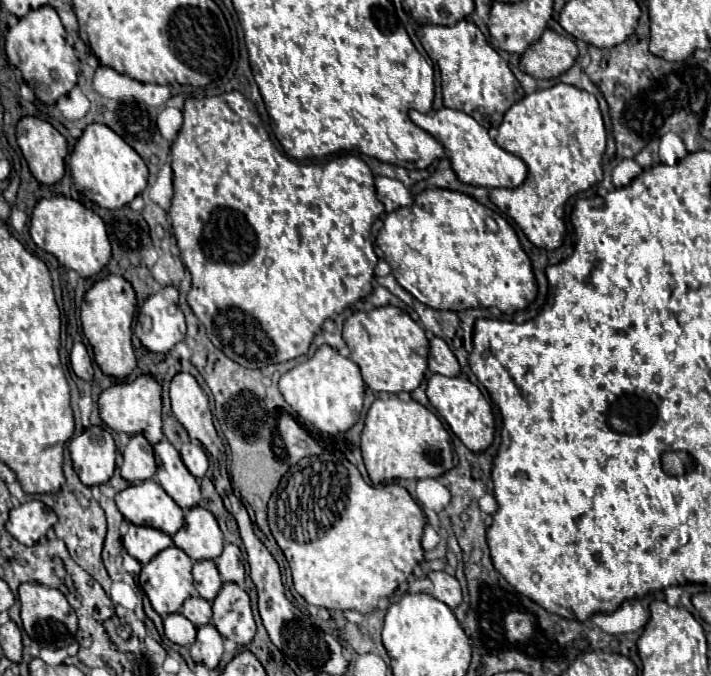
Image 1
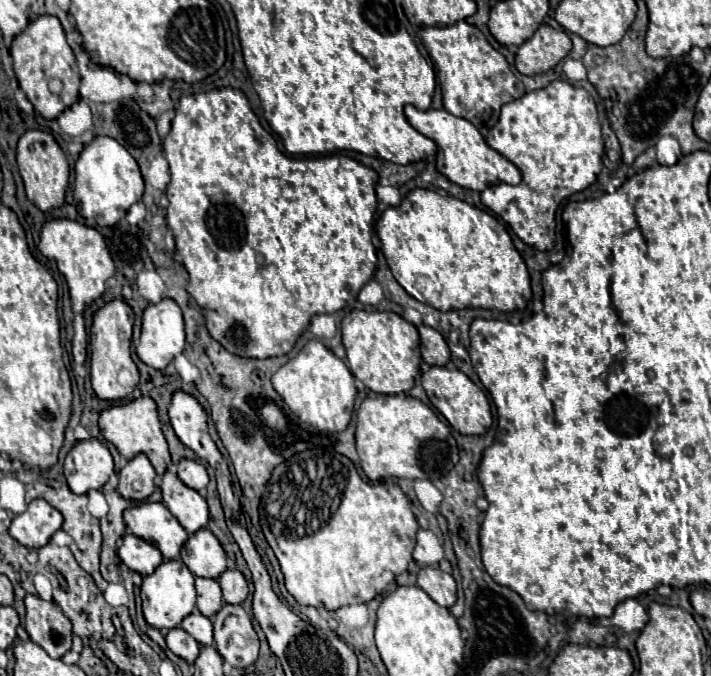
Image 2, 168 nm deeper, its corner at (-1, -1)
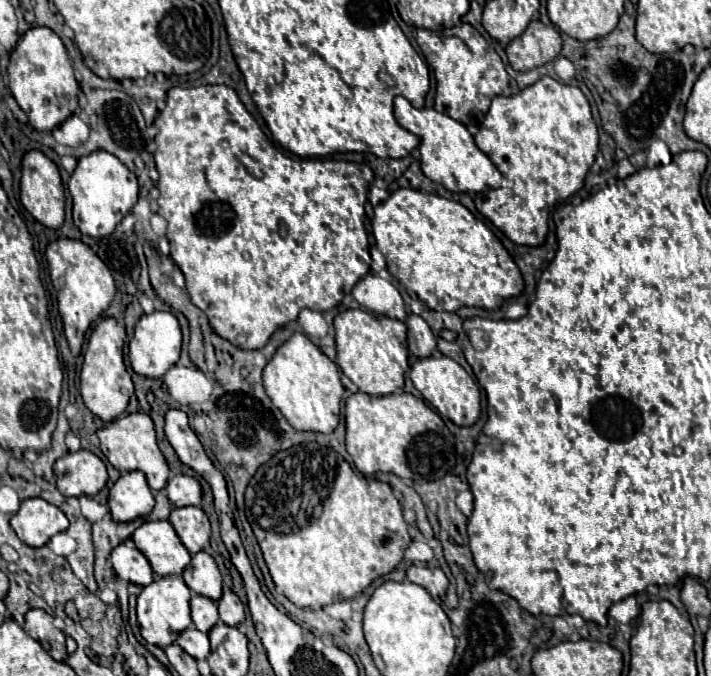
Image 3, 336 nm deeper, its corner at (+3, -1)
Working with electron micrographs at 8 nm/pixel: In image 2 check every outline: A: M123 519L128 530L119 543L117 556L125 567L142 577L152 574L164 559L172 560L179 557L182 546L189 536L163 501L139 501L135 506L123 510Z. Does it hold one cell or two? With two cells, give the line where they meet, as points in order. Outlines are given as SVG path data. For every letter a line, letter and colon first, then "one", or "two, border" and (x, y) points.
A: two, border (128, 530), (153, 543), (165, 558)

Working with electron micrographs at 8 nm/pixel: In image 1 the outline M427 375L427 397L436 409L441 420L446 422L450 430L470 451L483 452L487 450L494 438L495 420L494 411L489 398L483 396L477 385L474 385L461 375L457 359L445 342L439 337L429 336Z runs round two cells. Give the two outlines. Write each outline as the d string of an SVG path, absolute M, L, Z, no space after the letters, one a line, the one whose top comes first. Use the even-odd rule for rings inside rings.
M429 336L428 373L440 373L447 377L461 375L457 359L445 342L439 337Z
M434 373L427 375L427 397L436 409L441 420L446 422L450 430L470 451L483 452L487 450L494 438L495 420L494 411L489 398L483 396L477 385L474 385L466 376L447 377Z

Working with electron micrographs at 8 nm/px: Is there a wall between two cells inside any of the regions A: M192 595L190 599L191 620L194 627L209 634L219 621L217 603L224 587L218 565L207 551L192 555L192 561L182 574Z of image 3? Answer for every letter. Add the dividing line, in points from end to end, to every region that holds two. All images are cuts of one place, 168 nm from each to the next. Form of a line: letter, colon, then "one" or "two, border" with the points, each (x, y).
A: two, border (192, 594), (195, 592), (217, 602)

